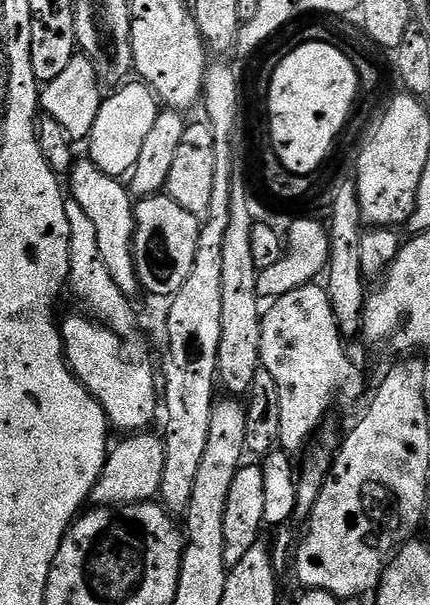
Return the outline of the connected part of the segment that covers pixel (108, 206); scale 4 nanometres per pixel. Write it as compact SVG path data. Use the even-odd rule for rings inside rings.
M88 157L78 158L68 172L67 191L74 201L87 213L87 217L95 224L95 237L99 241L99 257L103 257L103 265L107 265L107 273L111 273L115 285L130 297L141 291L141 282L135 269L133 257L133 233L135 231L134 196L128 186L120 178L108 176L102 169L92 163Z

